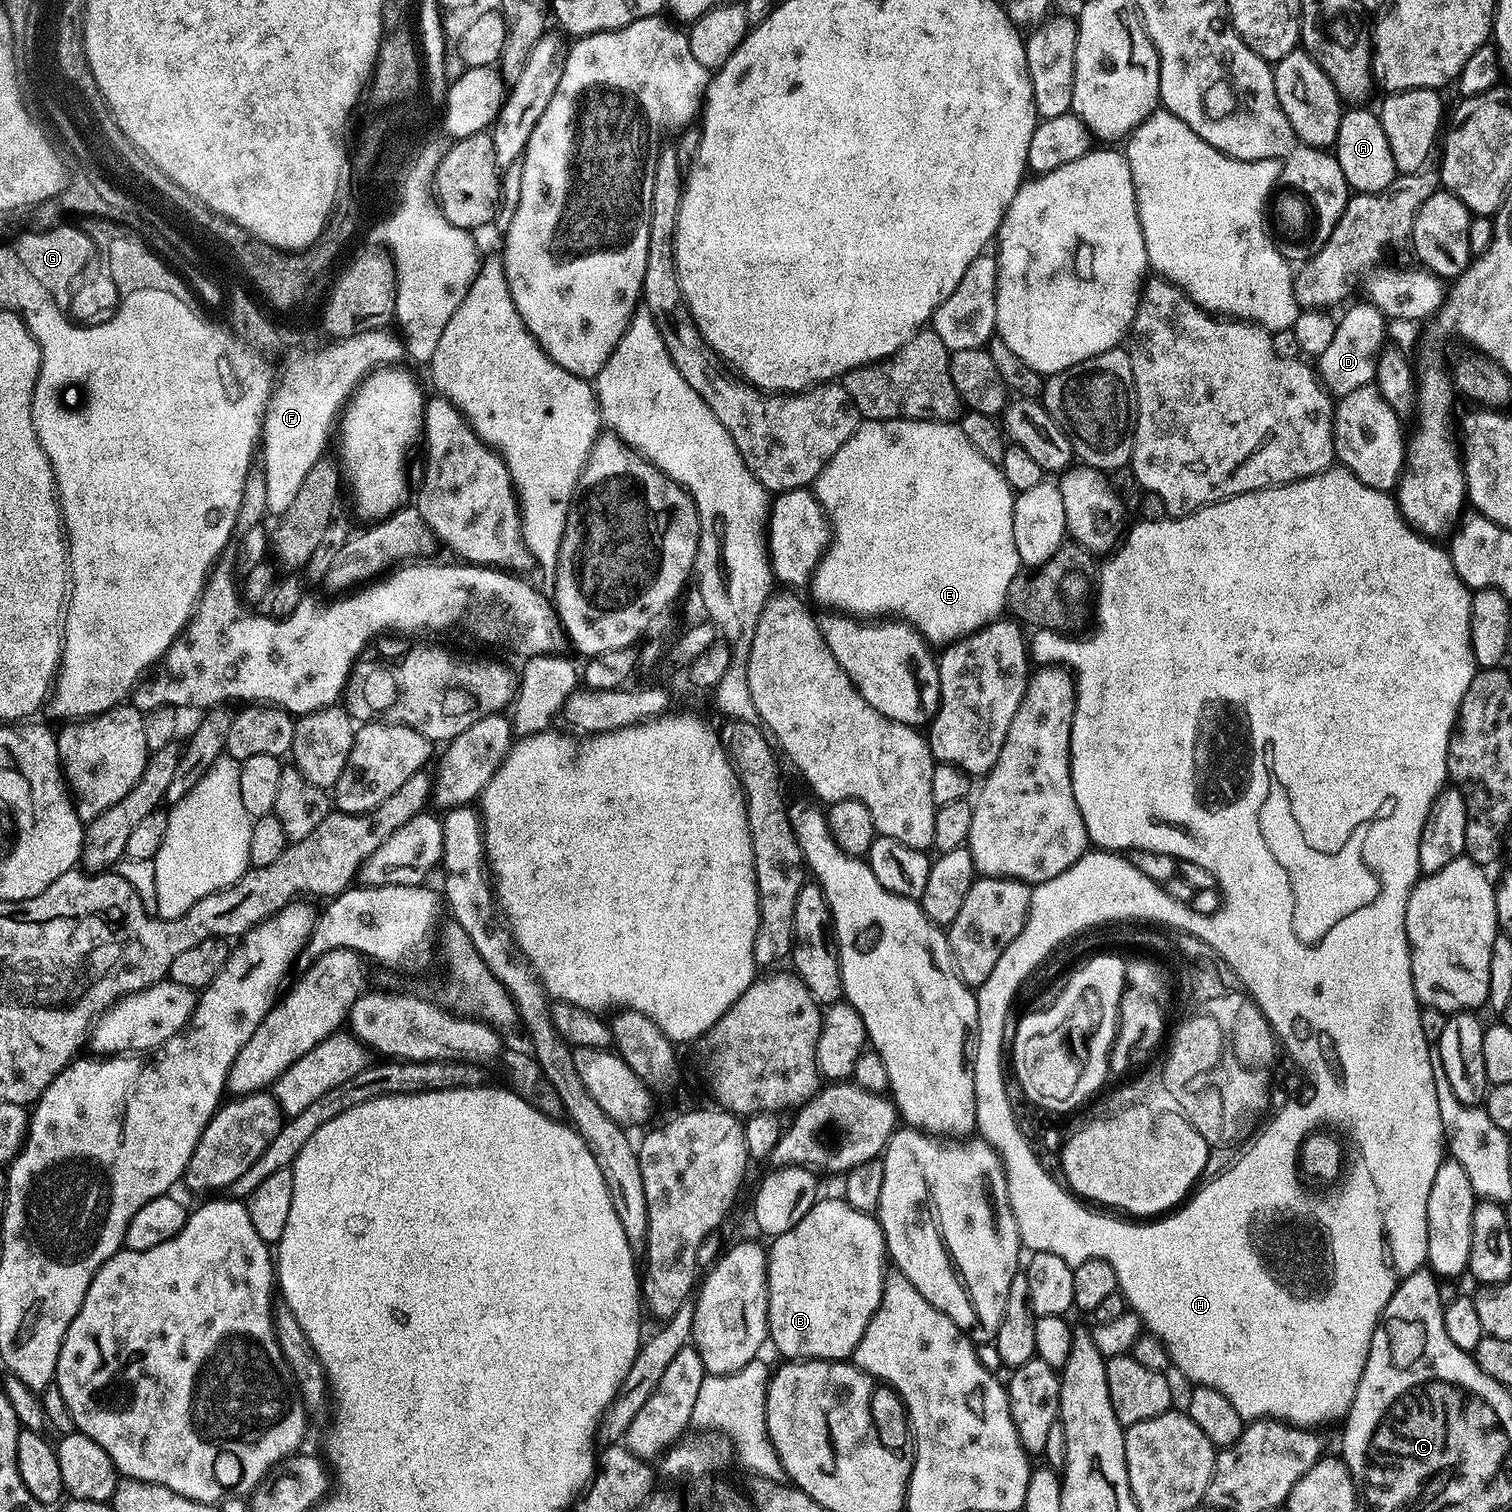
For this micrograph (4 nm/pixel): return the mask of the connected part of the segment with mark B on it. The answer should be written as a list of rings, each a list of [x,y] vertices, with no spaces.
[[[820,1198],[796,1225],[775,1237],[766,1251],[770,1344],[789,1361],[847,1361],[882,1298],[886,1249],[879,1219],[854,1210],[843,1198]]]

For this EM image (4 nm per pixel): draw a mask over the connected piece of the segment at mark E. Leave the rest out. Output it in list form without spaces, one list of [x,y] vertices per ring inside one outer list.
[[[861,419],[861,421],[860,421],[860,424],[859,424],[859,425],[858,425],[858,426],[857,426],[857,427],[856,427],[856,429],[855,429],[855,430],[854,430],[854,434],[850,434],[850,438],[849,438],[849,439],[848,439],[848,440],[847,440],[847,442],[846,442],[846,443],[844,443],[844,445],[842,445],[842,447],[840,447],[840,449],[839,449],[839,450],[838,450],[838,454],[834,454],[834,458],[830,458],[830,462],[829,462],[829,463],[828,463],[828,464],[827,464],[827,466],[826,466],[826,467],[824,467],[824,469],[822,469],[822,470],[821,470],[821,471],[820,471],[820,476],[819,476],[819,478],[817,478],[817,479],[816,479],[816,481],[814,481],[814,495],[815,495],[815,498],[816,498],[816,501],[817,501],[817,502],[818,502],[818,503],[819,503],[819,504],[820,504],[820,508],[821,508],[821,510],[823,510],[823,511],[824,511],[824,514],[825,514],[825,516],[827,516],[827,518],[828,518],[828,528],[829,528],[829,529],[830,529],[830,533],[831,533],[831,532],[832,532],[832,544],[831,544],[831,540],[830,540],[830,543],[829,543],[829,544],[828,544],[828,545],[827,545],[827,547],[825,547],[825,549],[824,549],[824,554],[823,554],[823,556],[821,556],[821,557],[820,557],[820,559],[819,559],[819,561],[818,561],[818,563],[817,563],[817,564],[816,564],[816,565],[815,565],[815,568],[814,568],[814,571],[813,571],[813,573],[812,573],[812,575],[811,575],[811,577],[810,577],[810,589],[811,589],[811,588],[812,588],[812,592],[813,592],[813,594],[814,594],[814,595],[816,595],[816,596],[817,596],[817,598],[818,598],[818,599],[820,599],[820,600],[821,600],[821,602],[822,602],[822,603],[824,603],[824,604],[825,604],[825,606],[826,606],[826,607],[828,607],[828,608],[832,608],[832,609],[828,609],[828,610],[835,610],[835,611],[836,611],[836,612],[837,612],[837,613],[840,613],[840,614],[847,614],[847,615],[849,615],[849,616],[851,616],[851,617],[853,617],[853,618],[895,618],[895,619],[896,619],[896,620],[897,620],[897,621],[900,621],[900,622],[903,622],[903,623],[906,623],[906,624],[910,624],[910,625],[912,625],[912,627],[913,627],[913,628],[915,628],[915,629],[916,629],[916,631],[917,631],[917,632],[919,632],[919,633],[920,633],[920,635],[921,635],[921,636],[923,636],[923,637],[924,637],[924,639],[925,639],[925,640],[927,640],[927,641],[928,641],[928,643],[929,643],[929,645],[932,645],[932,646],[937,646],[937,645],[936,645],[936,644],[940,644],[940,645],[939,645],[939,646],[947,646],[947,645],[949,645],[949,644],[953,644],[953,643],[955,643],[955,641],[956,641],[956,640],[961,640],[961,639],[963,639],[963,637],[964,637],[964,636],[968,636],[968,635],[969,635],[969,634],[971,634],[971,632],[976,632],[976,631],[977,631],[977,630],[978,630],[978,629],[979,629],[979,628],[985,628],[985,626],[986,626],[986,625],[987,625],[987,624],[991,624],[991,623],[992,623],[992,621],[994,621],[994,620],[998,620],[998,619],[1001,619],[1001,616],[1002,616],[1002,613],[1003,613],[1003,612],[1000,612],[1000,611],[1002,611],[1002,610],[1003,610],[1003,611],[1005,611],[1005,608],[1006,608],[1006,605],[1007,605],[1007,602],[1008,602],[1008,591],[1009,591],[1009,590],[1010,590],[1010,582],[1011,582],[1011,581],[1012,581],[1012,579],[1014,579],[1014,578],[1015,578],[1015,577],[1016,577],[1016,575],[1018,575],[1018,574],[1019,574],[1019,572],[1020,572],[1020,571],[1022,571],[1022,565],[1021,565],[1021,562],[1020,562],[1020,559],[1019,559],[1019,558],[1018,558],[1018,546],[1014,546],[1014,518],[1013,518],[1013,517],[1012,517],[1012,501],[1013,501],[1013,499],[1014,499],[1014,493],[1013,493],[1013,490],[1012,490],[1012,487],[1010,487],[1010,485],[1008,485],[1008,483],[1007,483],[1007,482],[1006,482],[1006,478],[1005,478],[1005,477],[1004,477],[1004,476],[1003,476],[1003,475],[1002,475],[1002,473],[1001,473],[1001,472],[1000,472],[1000,470],[999,470],[999,467],[997,467],[997,465],[995,465],[995,464],[991,464],[991,463],[990,463],[990,462],[986,462],[986,458],[982,458],[982,454],[978,454],[978,450],[974,450],[974,445],[972,445],[972,443],[971,443],[971,442],[970,442],[970,438],[966,438],[966,434],[962,434],[962,430],[961,430],[961,429],[960,429],[960,425],[959,425],[959,423],[956,423],[956,422],[949,422],[949,421],[946,421],[946,420],[865,420],[865,419]]]

